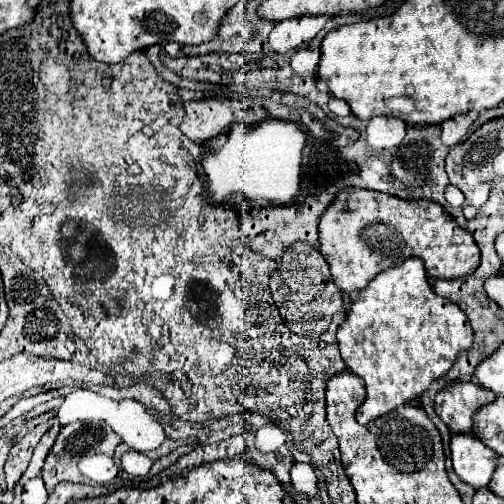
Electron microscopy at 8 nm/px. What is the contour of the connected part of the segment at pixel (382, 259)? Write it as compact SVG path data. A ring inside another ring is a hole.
M343 188L337 194L337 200L321 216L319 242L335 284L347 294L363 290L381 270L397 266L411 256L421 258L433 278L467 276L479 266L479 248L473 236L437 202L403 200L363 188Z

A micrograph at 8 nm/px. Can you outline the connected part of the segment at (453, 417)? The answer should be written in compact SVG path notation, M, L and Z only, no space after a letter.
M449 382L435 398L435 412L437 416L449 426L449 430L453 434L463 434L463 432L471 432L471 416L475 410L481 408L481 404L487 404L483 400L483 394L487 390L475 382Z

